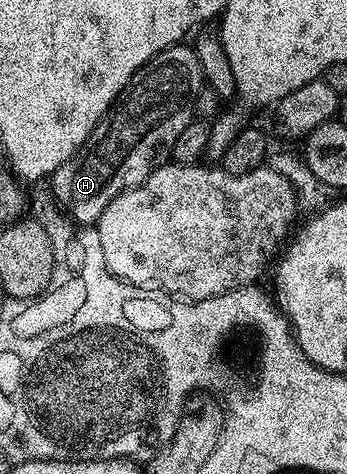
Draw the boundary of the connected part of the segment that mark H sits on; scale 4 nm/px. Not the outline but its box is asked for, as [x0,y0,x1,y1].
[51,44,203,226]

